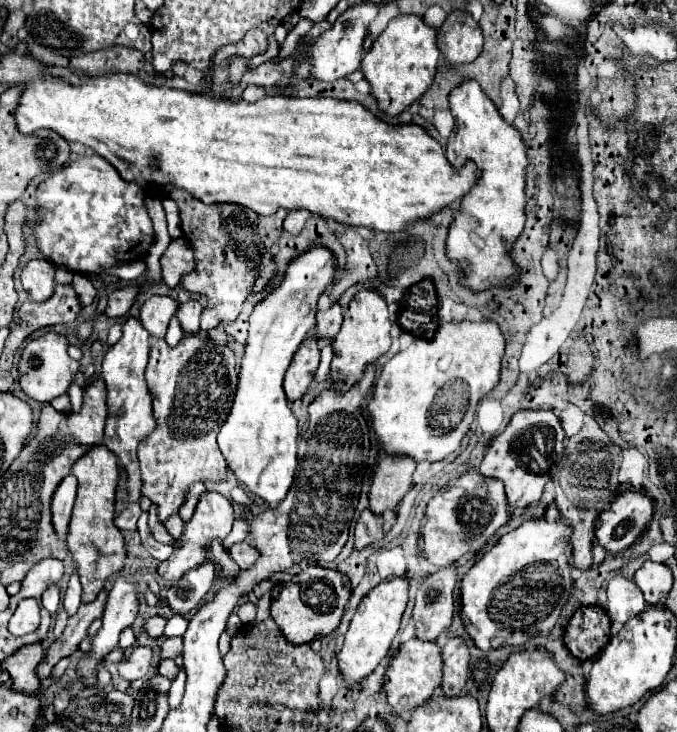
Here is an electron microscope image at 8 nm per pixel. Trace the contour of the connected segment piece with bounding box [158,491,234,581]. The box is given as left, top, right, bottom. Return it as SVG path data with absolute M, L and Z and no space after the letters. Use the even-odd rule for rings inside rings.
M206 491L200 501L198 501L198 507L196 507L196 513L194 517L186 523L186 529L184 529L184 535L182 539L176 541L174 545L174 553L160 563L158 567L158 573L166 579L166 581L176 581L180 579L186 571L190 569L196 569L200 567L206 559L208 559L208 553L210 553L210 543L214 539L222 541L230 531L232 531L232 523L234 523L234 509L232 505L228 505L228 499L216 491Z

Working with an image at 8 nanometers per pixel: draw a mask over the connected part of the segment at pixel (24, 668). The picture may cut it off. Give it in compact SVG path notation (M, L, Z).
M34 643L18 649L14 655L10 655L10 659L6 659L6 663L2 663L2 669L8 671L14 681L14 689L28 695L36 691L44 693L42 679L38 679L38 673L36 673L36 667L40 665L42 657L44 657L42 645Z

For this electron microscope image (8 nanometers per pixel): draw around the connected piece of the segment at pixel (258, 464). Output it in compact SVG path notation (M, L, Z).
M312 245L288 263L278 289L258 301L250 315L250 335L240 365L238 391L230 417L218 433L218 445L234 475L250 493L270 505L278 505L286 497L298 465L298 419L282 387L284 373L300 343L314 329L318 297L334 283L336 269L334 253L324 245Z

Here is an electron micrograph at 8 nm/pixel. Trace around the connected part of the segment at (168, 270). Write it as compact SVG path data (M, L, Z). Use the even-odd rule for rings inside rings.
M184 237L172 239L172 243L168 245L168 249L160 257L160 265L162 265L162 279L172 289L180 283L180 279L188 271L194 269L192 251L190 251L190 245L186 243Z

